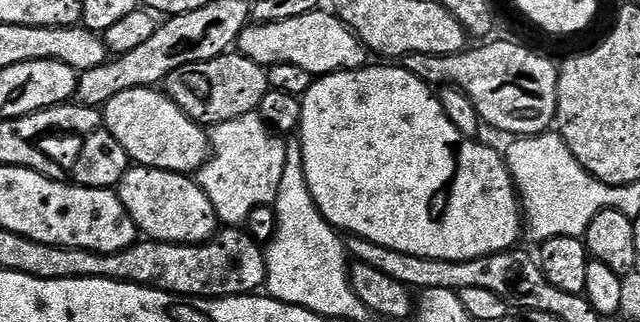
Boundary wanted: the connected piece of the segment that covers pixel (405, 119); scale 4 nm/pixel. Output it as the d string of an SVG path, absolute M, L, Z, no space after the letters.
M380 64L384 66L365 65L359 70L340 70L336 74L322 74L313 81L304 95L300 98L302 104L302 120L300 121L300 129L298 131L298 141L302 148L302 160L306 168L306 184L310 184L310 192L314 196L314 200L318 204L318 208L322 212L322 216L331 226L335 226L337 231L343 232L348 236L365 238L368 242L374 244L382 244L382 248L394 248L394 252L406 252L410 256L422 256L430 260L450 260L451 262L465 262L466 260L478 260L482 256L490 256L497 254L503 250L513 249L517 245L516 242L522 238L522 207L520 204L520 195L517 191L516 184L512 180L512 174L508 171L508 164L504 161L503 153L492 146L483 146L480 140L476 138L468 138L462 132L458 132L458 128L454 128L454 124L450 124L450 116L446 116L446 112L442 108L437 91L432 86L414 76L410 71L403 68L400 64Z

